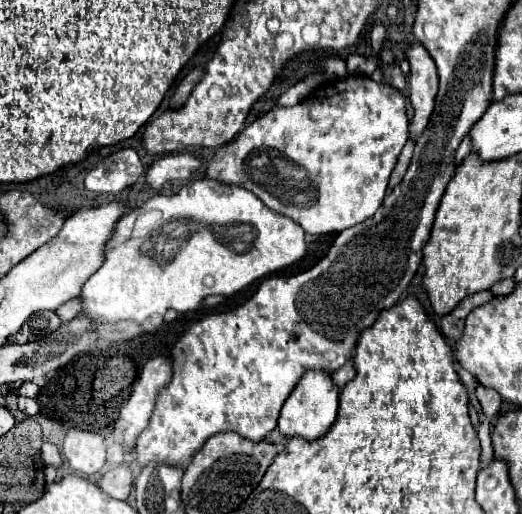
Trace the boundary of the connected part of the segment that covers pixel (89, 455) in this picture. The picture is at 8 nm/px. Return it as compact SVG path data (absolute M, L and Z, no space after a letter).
M70 429L64 441L64 455L70 467L88 477L106 465L106 451L104 435L96 435L92 431Z

